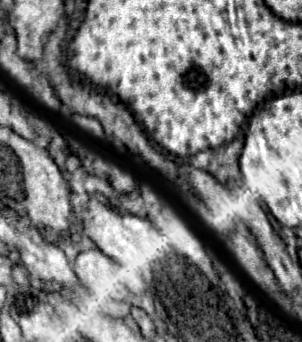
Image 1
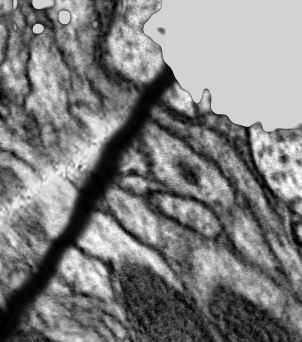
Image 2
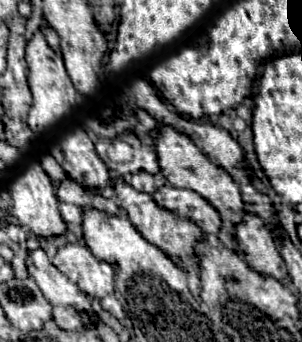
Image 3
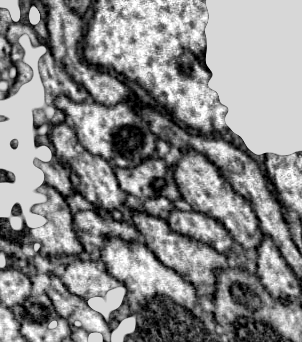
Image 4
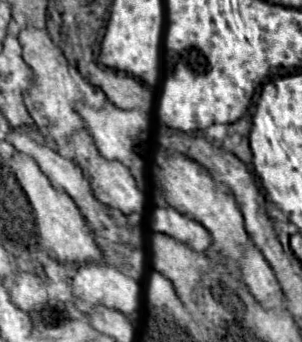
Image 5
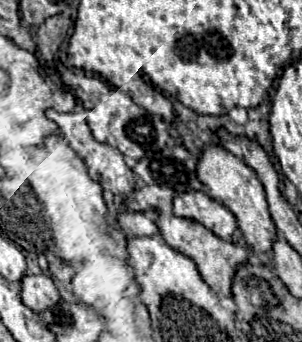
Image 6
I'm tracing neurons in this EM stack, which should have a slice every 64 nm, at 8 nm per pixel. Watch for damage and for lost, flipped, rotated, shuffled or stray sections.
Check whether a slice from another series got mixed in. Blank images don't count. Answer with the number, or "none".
none

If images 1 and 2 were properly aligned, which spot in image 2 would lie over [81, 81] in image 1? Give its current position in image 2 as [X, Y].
[118, 76]

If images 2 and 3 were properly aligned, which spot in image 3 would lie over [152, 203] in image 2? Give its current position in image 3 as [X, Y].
[158, 197]

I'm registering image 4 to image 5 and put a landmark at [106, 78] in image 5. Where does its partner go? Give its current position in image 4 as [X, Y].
[89, 76]

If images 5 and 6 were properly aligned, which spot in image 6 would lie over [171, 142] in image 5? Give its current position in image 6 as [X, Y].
[198, 126]

